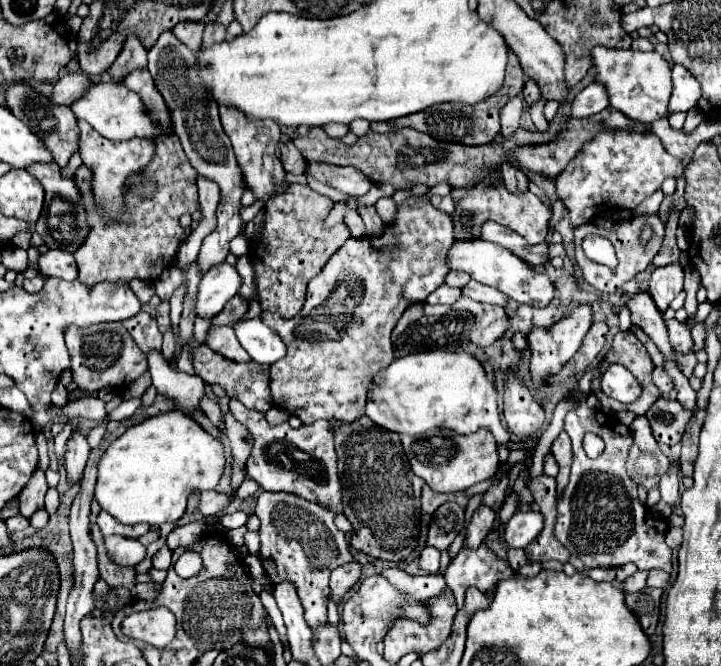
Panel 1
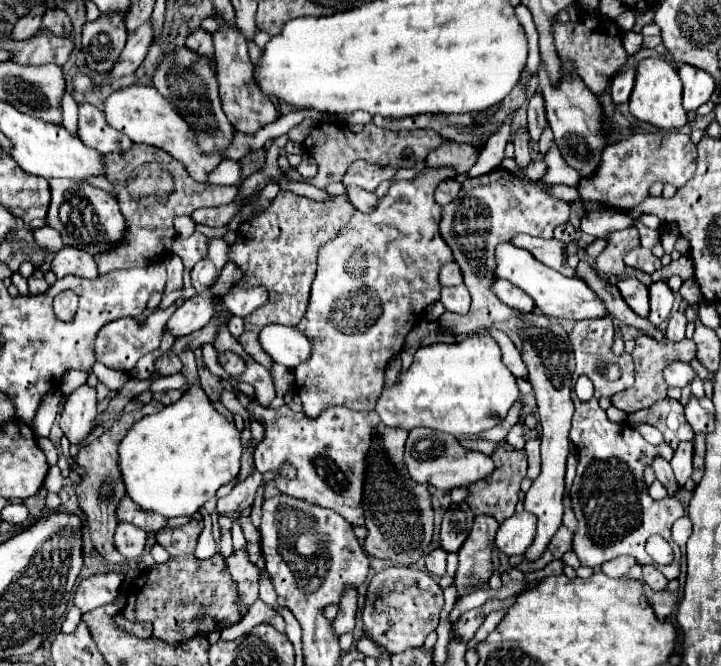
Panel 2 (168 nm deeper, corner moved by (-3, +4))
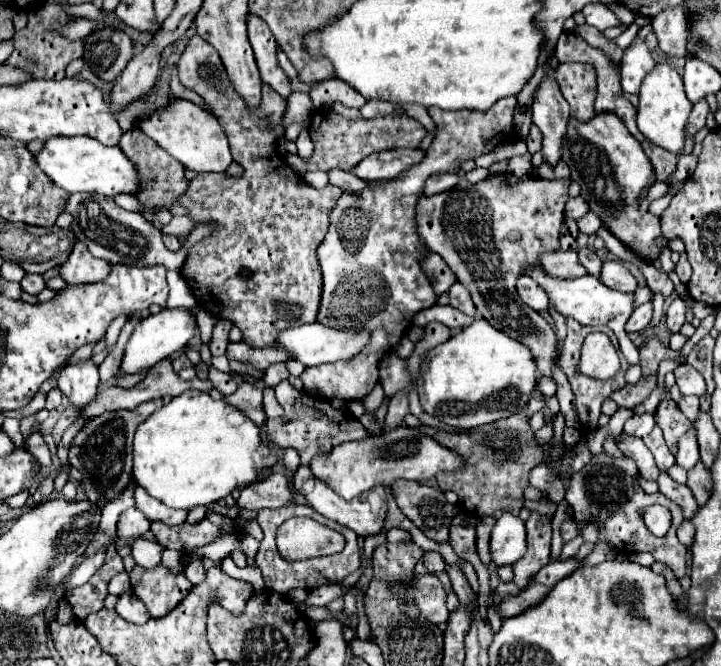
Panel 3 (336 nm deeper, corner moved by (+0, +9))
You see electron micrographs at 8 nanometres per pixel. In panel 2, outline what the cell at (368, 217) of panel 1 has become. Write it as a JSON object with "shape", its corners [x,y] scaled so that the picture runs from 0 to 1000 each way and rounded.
{"shape":[[[481,281],[481,293],[484,293],[484,302],[490,305],[490,311],[498,314],[501,320],[515,320],[523,311],[523,302],[526,302],[520,290],[503,287],[498,281]]]}

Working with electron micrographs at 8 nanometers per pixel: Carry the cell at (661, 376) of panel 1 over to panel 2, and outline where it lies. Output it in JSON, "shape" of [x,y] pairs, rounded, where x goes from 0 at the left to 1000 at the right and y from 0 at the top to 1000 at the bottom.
{"shape":[[[936,542],[936,545],[928,545],[928,548],[920,554],[920,566],[922,566],[922,572],[925,572],[928,581],[950,581],[953,575],[961,572],[964,557],[958,554],[956,545]]]}

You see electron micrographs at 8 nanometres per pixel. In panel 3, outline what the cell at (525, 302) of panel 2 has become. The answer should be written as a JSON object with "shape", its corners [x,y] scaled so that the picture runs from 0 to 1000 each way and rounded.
{"shape":[[[732,414],[718,417],[718,441],[727,450],[727,456],[746,468],[760,462],[760,441],[755,441],[755,432],[746,429],[746,423],[738,423],[738,417]]]}

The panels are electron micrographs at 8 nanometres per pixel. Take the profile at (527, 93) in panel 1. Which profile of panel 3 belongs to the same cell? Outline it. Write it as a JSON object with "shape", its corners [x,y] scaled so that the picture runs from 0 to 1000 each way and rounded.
{"shape":[[[738,186],[738,192],[735,192],[730,216],[732,216],[732,228],[735,231],[741,231],[741,228],[746,228],[752,222],[752,201],[749,201],[749,195],[746,195],[743,186]]]}

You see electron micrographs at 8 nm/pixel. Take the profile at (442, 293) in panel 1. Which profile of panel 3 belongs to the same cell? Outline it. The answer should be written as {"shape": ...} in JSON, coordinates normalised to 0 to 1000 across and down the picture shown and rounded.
{"shape":[[[632,423],[632,426],[624,432],[621,441],[624,441],[624,459],[630,459],[630,462],[638,465],[638,468],[644,468],[646,474],[660,474],[657,453],[655,453],[649,435],[646,435],[638,423]]]}

